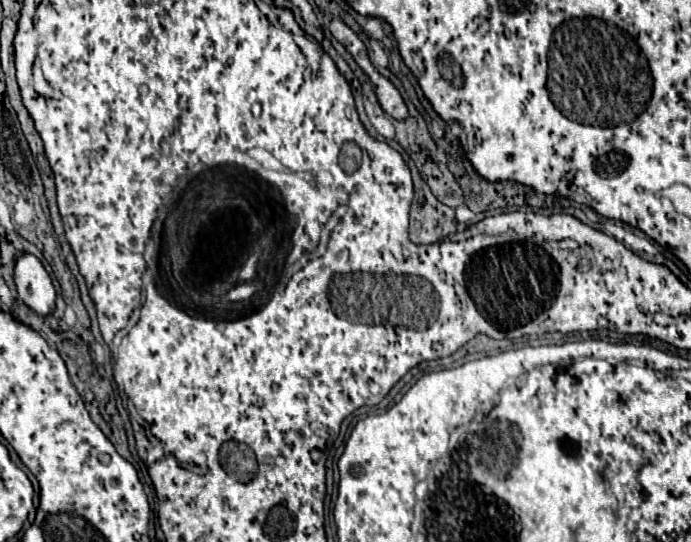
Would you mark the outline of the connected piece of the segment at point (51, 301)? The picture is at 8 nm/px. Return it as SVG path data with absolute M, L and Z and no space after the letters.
M24 254L16 260L14 282L18 298L38 316L50 316L56 310L56 288L36 256Z

